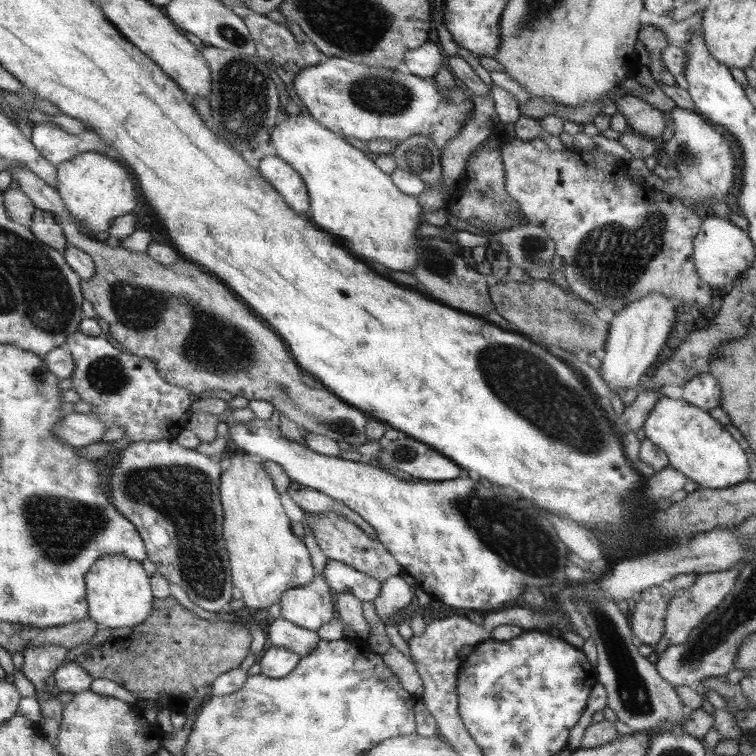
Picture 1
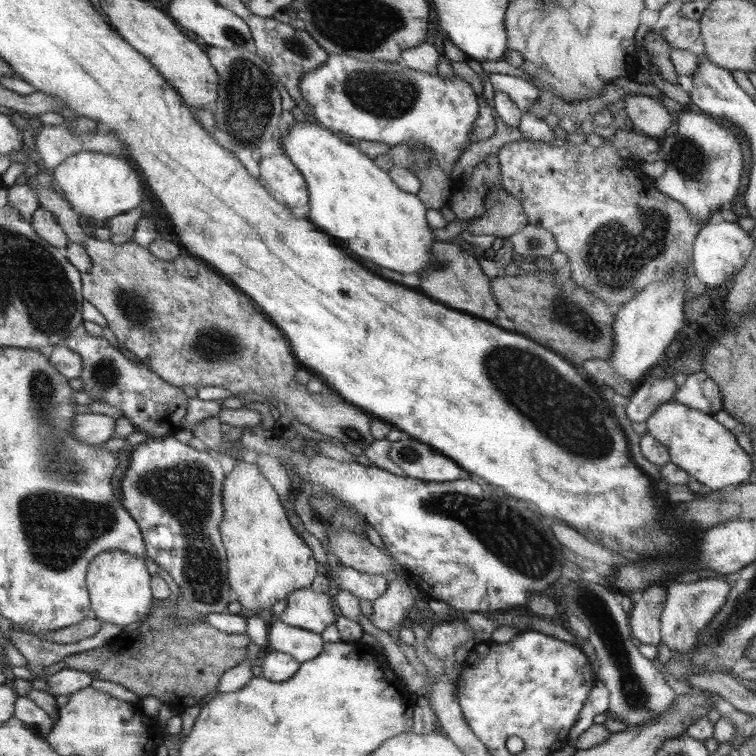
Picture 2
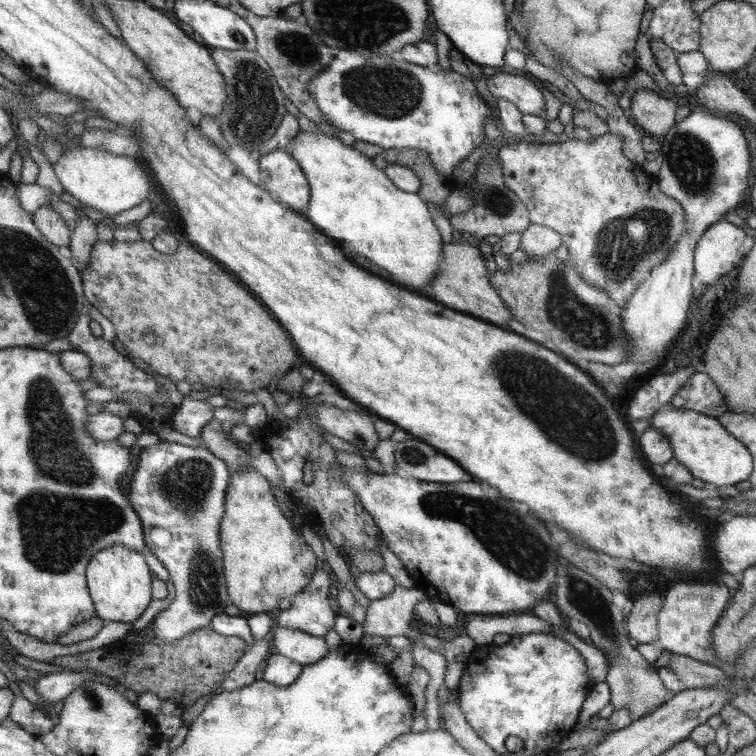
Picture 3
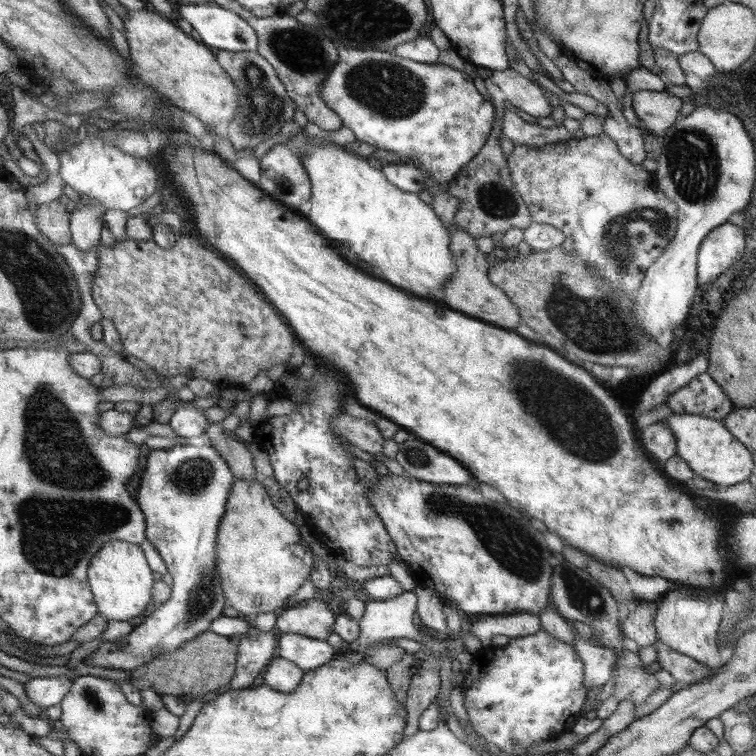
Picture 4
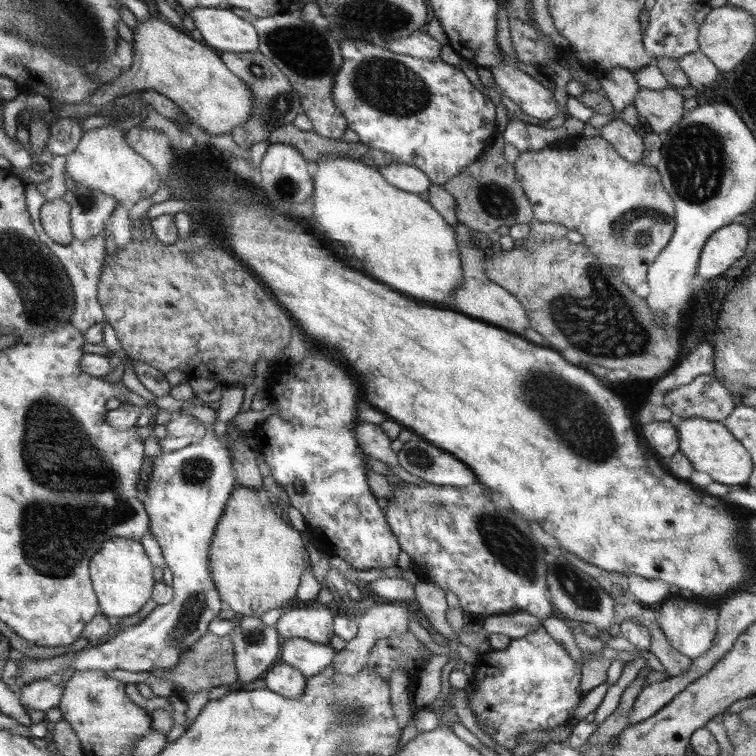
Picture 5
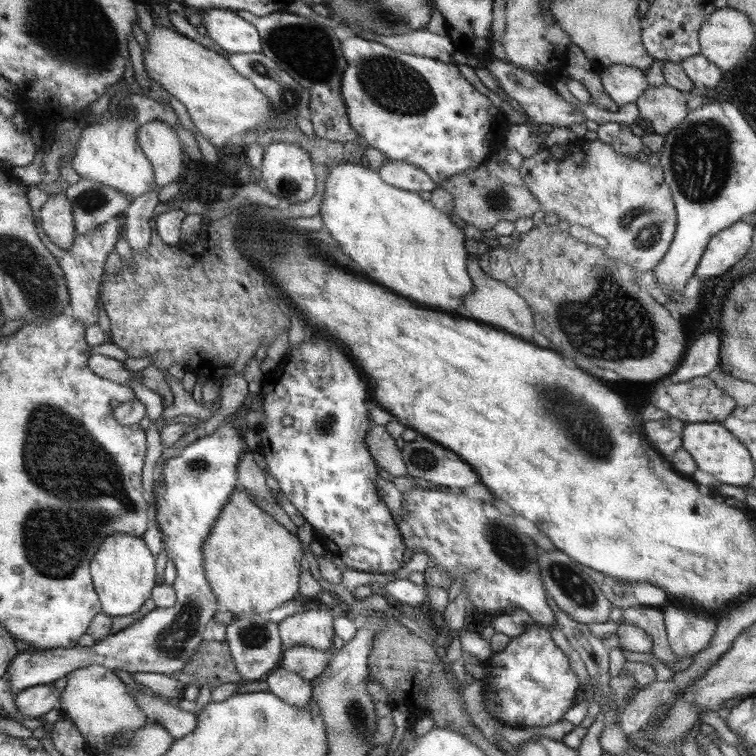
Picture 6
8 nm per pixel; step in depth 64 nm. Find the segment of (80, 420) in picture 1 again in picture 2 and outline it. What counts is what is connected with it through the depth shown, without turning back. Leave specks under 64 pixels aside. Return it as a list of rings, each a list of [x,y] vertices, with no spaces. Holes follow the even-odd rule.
[[[85,413],[74,416],[73,433],[82,443],[98,445],[114,436],[115,418],[106,414]]]

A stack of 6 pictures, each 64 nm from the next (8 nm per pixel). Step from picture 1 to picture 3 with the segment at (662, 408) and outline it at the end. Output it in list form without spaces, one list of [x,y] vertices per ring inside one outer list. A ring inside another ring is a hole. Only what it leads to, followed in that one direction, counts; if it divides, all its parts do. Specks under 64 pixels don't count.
[[[670,405],[656,412],[650,419],[650,427],[662,431],[673,445],[673,458],[684,464],[693,477],[716,487],[735,485],[749,480],[753,472],[753,455],[748,446],[733,435],[717,419],[684,408]]]

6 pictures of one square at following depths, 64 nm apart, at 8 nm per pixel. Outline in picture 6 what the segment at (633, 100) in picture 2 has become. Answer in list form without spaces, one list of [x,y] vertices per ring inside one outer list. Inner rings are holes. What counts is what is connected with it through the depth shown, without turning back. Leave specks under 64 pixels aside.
[[[666,84],[660,86],[650,85],[642,92],[642,96],[640,96],[635,103],[640,111],[639,117],[649,120],[654,133],[662,136],[668,135],[674,128],[677,128],[689,117],[686,94],[680,92],[680,90],[676,90],[673,86],[668,86]]]

